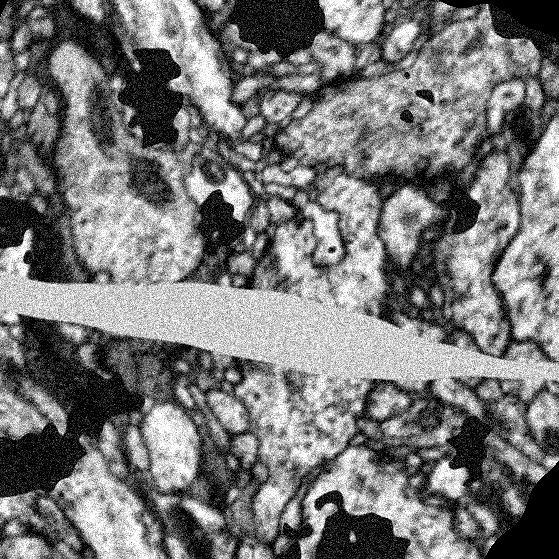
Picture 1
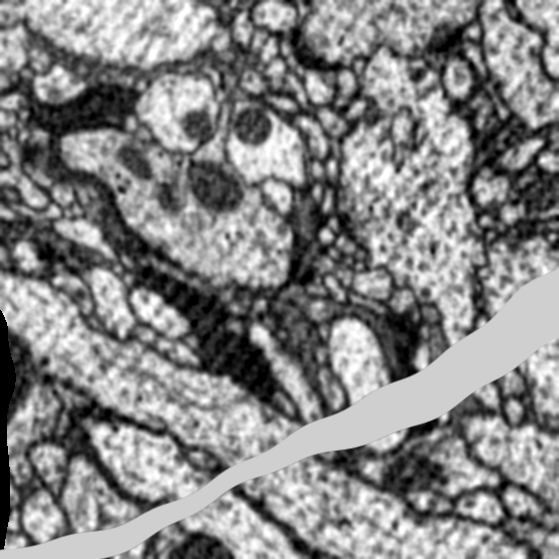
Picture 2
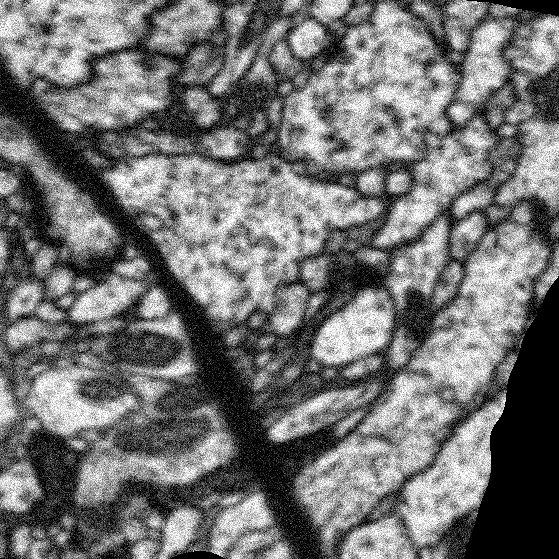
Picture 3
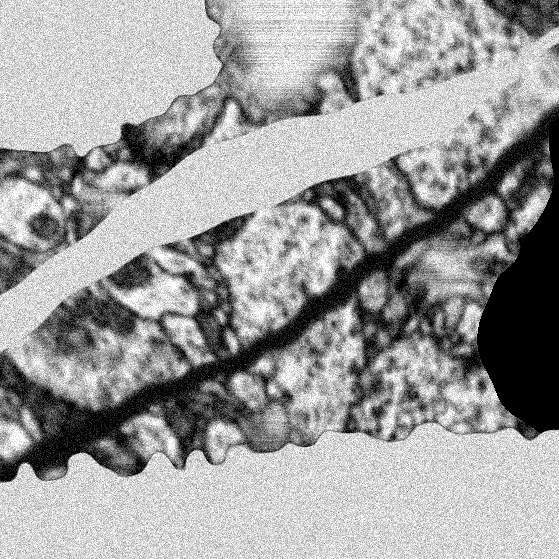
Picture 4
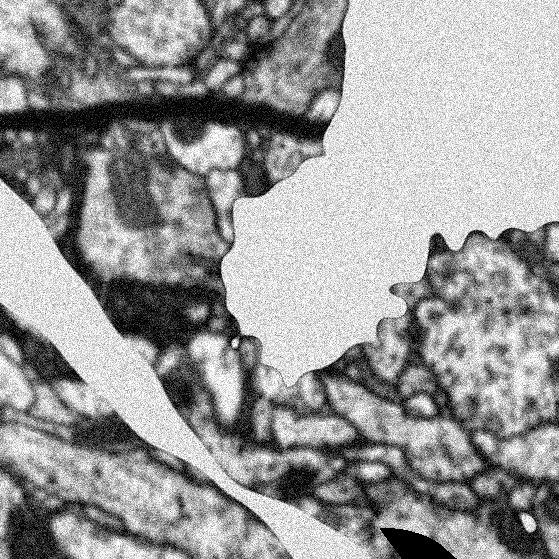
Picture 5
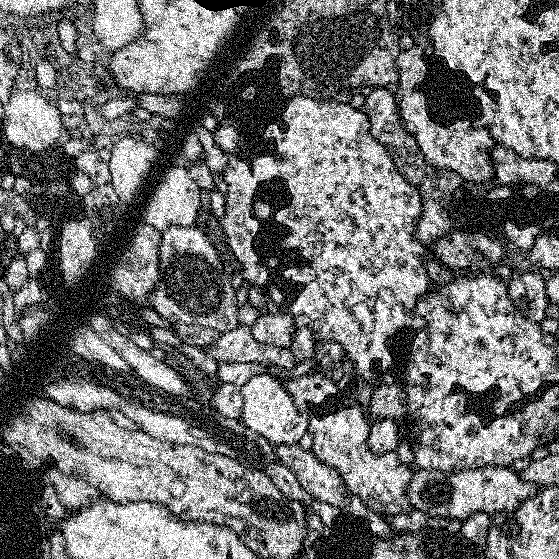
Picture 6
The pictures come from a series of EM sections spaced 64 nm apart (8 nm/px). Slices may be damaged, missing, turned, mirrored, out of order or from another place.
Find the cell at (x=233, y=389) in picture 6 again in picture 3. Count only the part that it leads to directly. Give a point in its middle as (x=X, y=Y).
(x=370, y=363)

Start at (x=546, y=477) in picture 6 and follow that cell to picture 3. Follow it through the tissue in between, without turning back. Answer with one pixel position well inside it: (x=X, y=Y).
(x=463, y=15)

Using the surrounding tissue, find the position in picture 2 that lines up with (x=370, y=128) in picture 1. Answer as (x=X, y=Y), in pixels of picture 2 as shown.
(x=380, y=13)

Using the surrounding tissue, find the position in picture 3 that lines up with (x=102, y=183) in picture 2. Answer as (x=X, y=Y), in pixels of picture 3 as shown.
(x=136, y=489)

